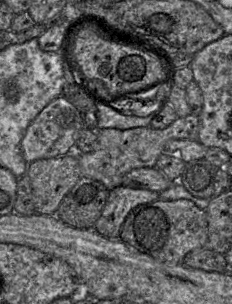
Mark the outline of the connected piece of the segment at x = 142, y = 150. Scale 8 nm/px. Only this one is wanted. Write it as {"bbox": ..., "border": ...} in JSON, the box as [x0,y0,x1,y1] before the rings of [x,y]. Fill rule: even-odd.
{"bbox":[77,115,199,189],"border":[[[195,115],[178,117],[164,129],[138,127],[127,130],[115,128],[98,129],[95,149],[87,153],[77,153],[82,177],[93,178],[108,189],[122,185],[123,177],[133,169],[155,167],[158,158],[164,153],[164,147],[170,140],[198,140],[199,118]]]}

